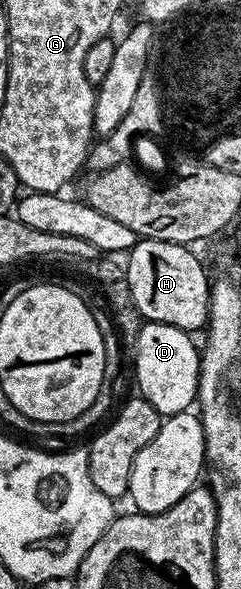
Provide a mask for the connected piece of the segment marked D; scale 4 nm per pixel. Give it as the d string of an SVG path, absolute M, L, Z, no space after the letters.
M145 321L140 335L136 338L136 382L140 385L139 393L162 416L183 414L188 406L197 401L200 388L200 350L192 343L193 335L186 330L179 330L170 324Z

